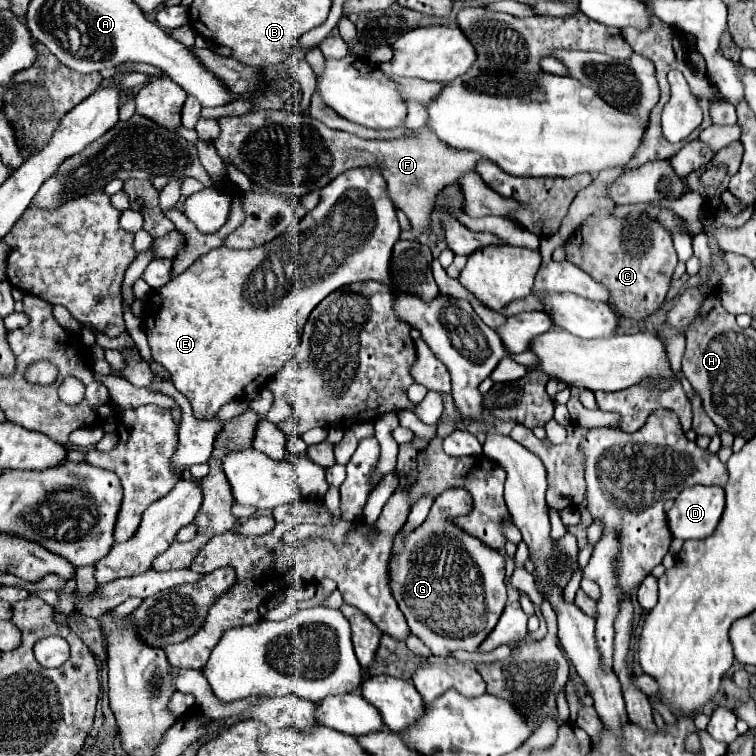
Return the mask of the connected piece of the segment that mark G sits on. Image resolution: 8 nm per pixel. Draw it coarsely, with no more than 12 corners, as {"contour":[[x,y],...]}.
{"contour":[[444,490],[394,536],[390,592],[434,656],[476,652],[504,606],[504,556],[452,526]]}

